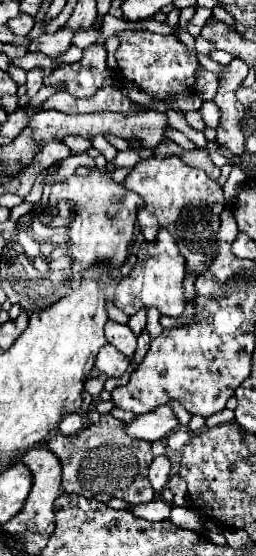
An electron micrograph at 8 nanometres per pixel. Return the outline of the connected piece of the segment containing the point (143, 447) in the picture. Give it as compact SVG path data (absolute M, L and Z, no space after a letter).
M104 414L100 418L100 422L84 428L84 430L78 430L76 434L72 436L64 436L64 434L58 434L56 438L50 436L44 444L46 448L60 460L62 464L62 490L68 492L68 494L82 494L86 498L92 498L92 500L100 500L100 502L108 502L110 498L120 498L128 504L144 504L144 502L152 502L154 500L154 490L148 482L148 468L154 460L152 456L152 450L150 450L150 442L144 442L144 440L134 440L132 436L126 436L126 424L122 420L116 420L112 414Z

